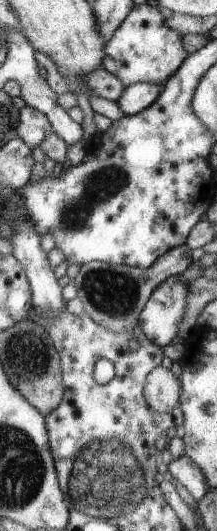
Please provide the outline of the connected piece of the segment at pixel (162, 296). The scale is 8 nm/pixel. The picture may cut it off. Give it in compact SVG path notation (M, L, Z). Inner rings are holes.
M165 274L162 282L153 290L149 299L145 302L138 317L138 324L153 345L163 348L175 337L177 325L179 325L179 321L185 313L185 293L187 293L187 285L177 275Z

